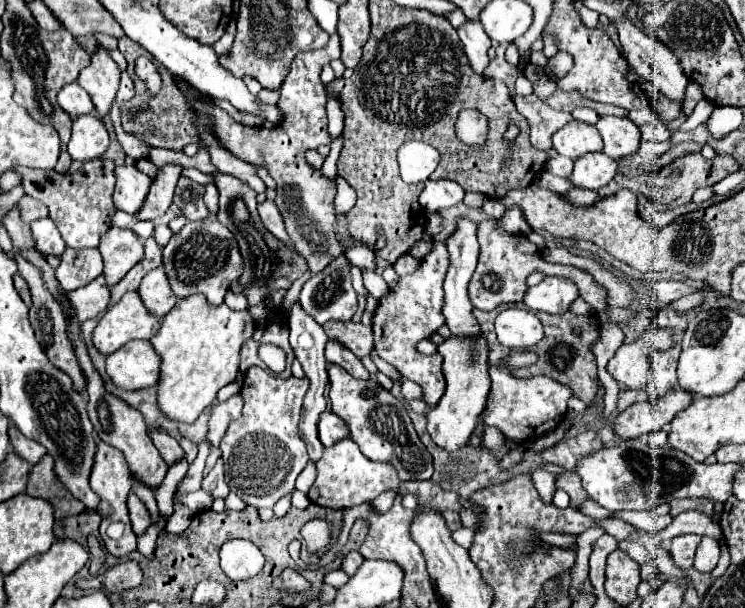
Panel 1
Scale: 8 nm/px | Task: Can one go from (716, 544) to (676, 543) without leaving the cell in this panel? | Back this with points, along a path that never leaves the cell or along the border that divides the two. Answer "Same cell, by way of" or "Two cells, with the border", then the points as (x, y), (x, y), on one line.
Two cells, with the border (693, 568), (696, 549), (700, 544), (701, 536)

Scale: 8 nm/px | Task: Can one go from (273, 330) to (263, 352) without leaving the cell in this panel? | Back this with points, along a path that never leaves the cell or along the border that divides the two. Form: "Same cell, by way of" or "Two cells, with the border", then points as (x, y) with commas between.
Two cells, with the border (260, 342), (281, 347), (284, 350), (284, 353), (286, 353), (286, 370), (283, 373), (281, 373), (280, 376)

